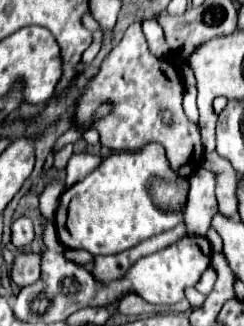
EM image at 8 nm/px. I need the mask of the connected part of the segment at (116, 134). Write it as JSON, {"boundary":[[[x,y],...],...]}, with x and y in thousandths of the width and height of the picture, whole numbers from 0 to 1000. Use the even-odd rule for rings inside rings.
{"boundary":[[[549,71],[516,89],[500,126],[418,187],[402,230],[385,230],[328,285],[311,310],[303,383],[311,390],[369,383],[410,408],[410,439],[475,463],[574,457],[607,433],[648,433],[672,445],[680,482],[721,537],[770,543],[820,494],[828,445],[811,390],[779,377],[746,340],[746,291],[754,291],[746,236],[730,224],[705,224],[697,193],[615,163],[574,71]],[[410,322],[451,322],[459,334],[434,359],[393,371],[385,347]],[[672,334],[697,334],[713,347],[713,377],[697,390],[664,377]],[[787,469],[795,469],[795,512],[754,512],[787,488]]]}

